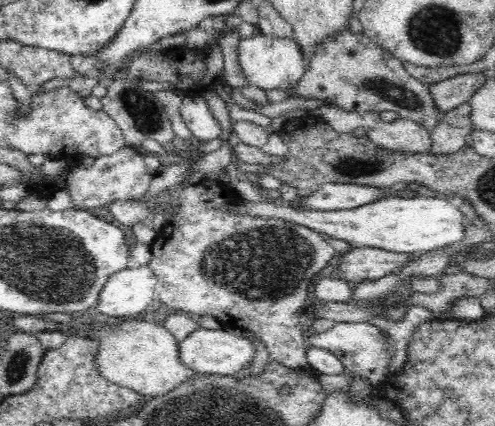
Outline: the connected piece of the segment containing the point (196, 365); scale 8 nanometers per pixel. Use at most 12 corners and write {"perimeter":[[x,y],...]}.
{"perimeter":[[196,328],[178,344],[198,375],[242,375],[256,346],[241,332]]}

